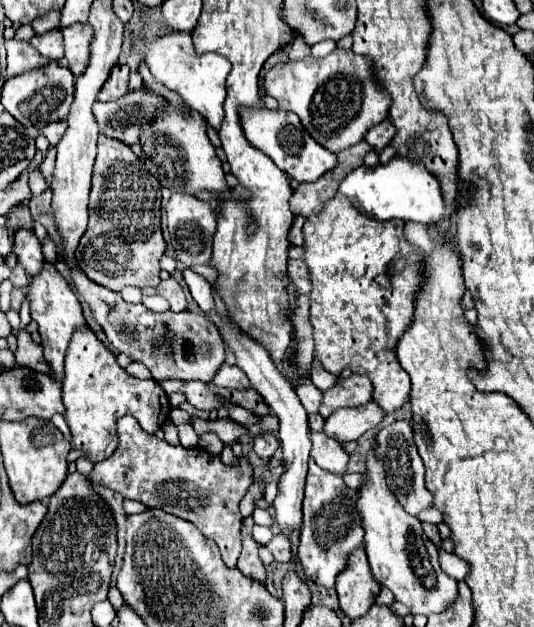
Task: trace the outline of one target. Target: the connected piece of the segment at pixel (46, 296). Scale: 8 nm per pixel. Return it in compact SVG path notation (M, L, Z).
M47 261L43 265L43 269L37 275L33 275L33 279L27 287L27 297L31 299L31 319L37 321L37 325L39 325L45 359L49 361L49 365L53 369L53 377L61 379L63 377L63 359L65 359L65 351L71 341L71 335L73 335L75 327L85 323L81 305L79 305L75 293L71 291L67 279L57 271L55 265L51 265Z

